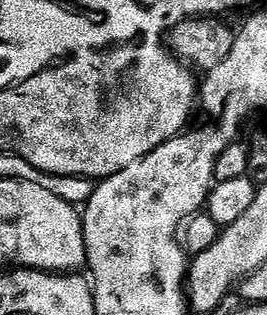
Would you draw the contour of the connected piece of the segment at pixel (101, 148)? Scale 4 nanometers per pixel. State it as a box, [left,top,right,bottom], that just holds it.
[22,48,197,180]

